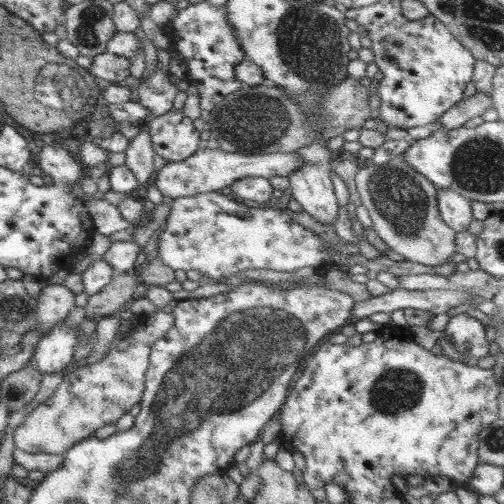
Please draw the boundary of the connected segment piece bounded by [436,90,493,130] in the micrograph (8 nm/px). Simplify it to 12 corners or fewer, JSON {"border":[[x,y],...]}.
{"border":[[477,90],[446,110],[436,123],[463,126],[492,108],[490,93]]}

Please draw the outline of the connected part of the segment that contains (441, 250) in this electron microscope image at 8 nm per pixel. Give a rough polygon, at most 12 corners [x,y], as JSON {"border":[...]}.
{"border":[[404,152],[358,169],[376,234],[406,261],[447,263],[456,232]]}

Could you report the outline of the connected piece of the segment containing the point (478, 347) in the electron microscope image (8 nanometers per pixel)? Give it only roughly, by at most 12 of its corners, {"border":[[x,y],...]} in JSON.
{"border":[[461,313],[445,327],[454,348],[475,363],[489,355],[485,325]]}

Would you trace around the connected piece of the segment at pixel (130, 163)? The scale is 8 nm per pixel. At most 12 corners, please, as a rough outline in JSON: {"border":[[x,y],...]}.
{"border":[[142,129],[129,141],[125,165],[148,187],[156,169],[152,140]]}

